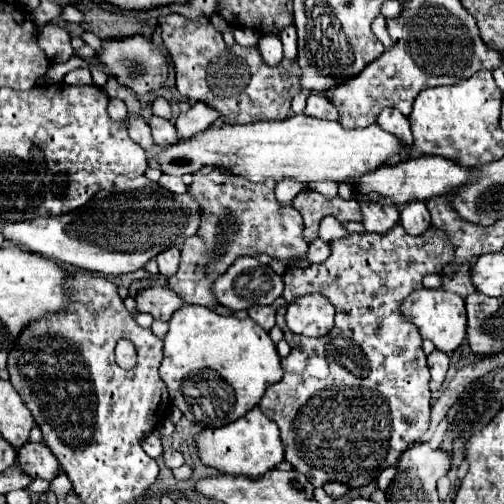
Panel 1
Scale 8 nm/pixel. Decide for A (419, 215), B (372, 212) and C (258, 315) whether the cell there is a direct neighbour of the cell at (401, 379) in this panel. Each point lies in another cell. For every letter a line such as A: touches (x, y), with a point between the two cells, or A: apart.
A: touches (410, 234)
B: touches (381, 233)
C: touches (275, 314)

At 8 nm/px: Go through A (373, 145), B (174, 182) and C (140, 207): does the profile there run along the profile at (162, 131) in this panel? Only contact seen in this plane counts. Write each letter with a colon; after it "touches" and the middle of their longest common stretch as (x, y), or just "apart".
A: touches (168, 146)
B: apart
C: apart

